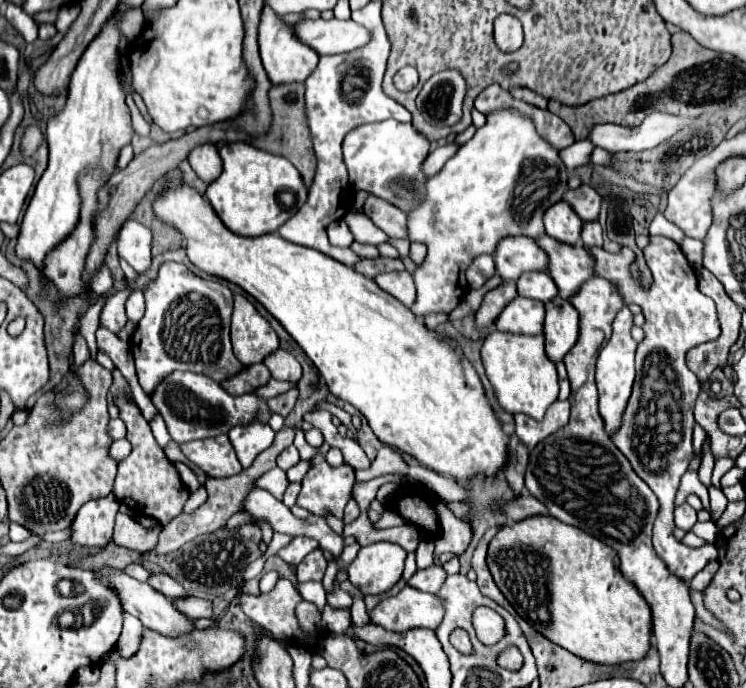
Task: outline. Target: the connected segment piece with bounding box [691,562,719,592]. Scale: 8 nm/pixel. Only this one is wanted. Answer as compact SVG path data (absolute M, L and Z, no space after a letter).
M709 562L701 572L697 572L695 576L693 576L693 580L691 580L691 588L693 590L705 590L705 586L711 582L711 578L713 578L713 574L717 572L717 568L719 568L719 562Z

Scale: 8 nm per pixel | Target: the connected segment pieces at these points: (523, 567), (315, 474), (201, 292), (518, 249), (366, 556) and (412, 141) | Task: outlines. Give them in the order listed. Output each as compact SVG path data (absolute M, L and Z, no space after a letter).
M553 516L505 524L487 548L487 566L509 604L537 632L595 664L641 660L651 646L651 610L619 572L613 548Z
M323 456L313 458L313 468L303 478L303 488L297 498L297 506L307 508L317 516L333 512L343 518L343 510L351 498L355 483L355 470L351 466L333 468Z
M163 262L157 278L145 286L143 294L147 310L131 336L131 352L139 384L147 392L173 370L191 370L223 382L243 368L233 356L229 340L233 302L227 302L221 284L195 276L185 264Z
M503 238L495 254L497 272L503 280L517 280L523 272L549 272L549 256L533 238Z
M375 542L365 546L347 568L349 580L363 594L383 594L399 582L405 556L407 552L393 542Z
M397 120L361 124L343 140L343 156L350 184L361 190L369 190L377 198L395 204L403 212L411 212L425 196L425 174L421 172L421 162L427 158L427 152L427 138L411 124L401 124Z

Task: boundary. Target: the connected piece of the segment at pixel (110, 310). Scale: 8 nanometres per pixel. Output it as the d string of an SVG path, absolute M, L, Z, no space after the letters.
M129 290L117 292L115 296L107 298L101 316L99 316L99 324L107 330L111 330L113 334L119 334L125 324L127 324L127 316L125 316L125 300L129 296Z

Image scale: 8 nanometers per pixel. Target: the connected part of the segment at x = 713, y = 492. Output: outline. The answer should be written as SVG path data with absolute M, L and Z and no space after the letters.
M713 486L709 488L709 496L711 496L711 520L719 520L725 506L727 506L727 498L721 490L717 490Z

